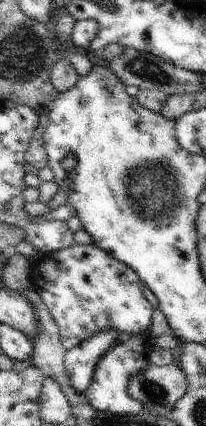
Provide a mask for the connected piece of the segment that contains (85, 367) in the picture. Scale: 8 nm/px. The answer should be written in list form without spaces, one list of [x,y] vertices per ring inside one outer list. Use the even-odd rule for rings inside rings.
[[[108,328],[104,332],[96,332],[92,338],[88,338],[86,342],[82,342],[68,351],[64,366],[66,366],[66,376],[68,376],[74,392],[87,396],[88,386],[92,382],[100,358],[108,352],[108,348],[122,344],[130,338],[132,338],[130,332],[122,330],[118,332],[118,330]]]

